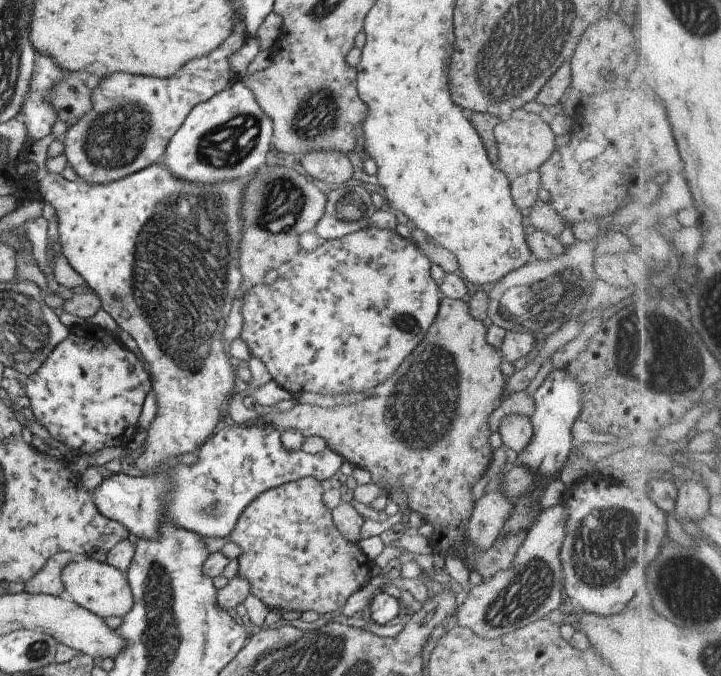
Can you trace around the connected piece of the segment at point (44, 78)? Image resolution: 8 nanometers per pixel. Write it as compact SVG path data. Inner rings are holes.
M34 52L33 67L31 70L31 82L27 86L19 114L13 116L21 122L26 130L26 141L21 148L24 154L26 148L35 141L51 134L53 124L59 120L55 108L45 102L45 98L49 98L49 88L57 86L57 80L63 74L69 74L67 70L63 70L61 66L57 66L57 62L53 62L53 58Z

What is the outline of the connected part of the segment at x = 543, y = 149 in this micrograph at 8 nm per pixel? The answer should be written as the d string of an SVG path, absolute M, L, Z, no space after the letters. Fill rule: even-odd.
M521 109L512 111L509 116L495 124L492 134L497 150L498 170L509 182L517 176L538 171L557 147L548 124L541 120L538 114L525 112Z

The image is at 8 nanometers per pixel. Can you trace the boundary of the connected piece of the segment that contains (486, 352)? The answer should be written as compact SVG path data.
M441 297L440 305L437 308L437 314L435 314L431 326L429 326L429 329L425 332L425 337L419 342L419 344L417 344L417 346L415 346L415 348L413 348L413 350L411 350L411 352L409 352L409 354L407 354L407 356L405 356L405 358L403 358L403 362L397 366L397 370L395 370L389 378L385 378L385 381L381 382L381 384L371 387L369 392L367 392L359 402L345 404L345 406L332 404L328 407L320 407L317 405L309 406L309 404L295 403L289 408L289 410L283 410L278 413L259 413L257 419L252 422L236 424L226 420L225 423L232 424L233 426L256 426L261 428L269 426L269 428L277 430L278 433L282 433L288 429L294 429L299 431L303 438L317 436L324 440L326 447L341 456L342 460L347 461L349 464L353 465L354 468L361 468L368 471L371 476L371 482L375 482L375 484L379 484L379 486L383 486L383 488L395 490L397 497L399 496L399 486L401 486L409 510L420 514L425 524L429 524L432 528L430 538L427 540L431 549L445 553L445 556L447 556L447 554L454 554L458 557L459 554L461 554L465 560L471 560L471 568L468 570L471 572L477 572L477 574L481 576L481 580L486 581L491 578L493 574L499 572L499 570L507 570L507 568L511 566L513 556L515 556L517 550L523 546L523 540L525 540L525 536L527 536L527 530L509 532L509 534L505 534L505 536L499 536L495 542L493 542L487 550L483 550L483 552L481 552L477 546L469 544L469 540L465 538L465 528L467 528L465 524L467 524L467 520L469 520L469 516L471 516L471 510L473 510L473 506L475 506L475 501L472 497L472 488L483 476L493 454L493 450L491 450L491 446L489 446L489 436L492 432L486 420L489 414L495 410L501 402L503 402L504 397L506 396L503 393L506 379L503 374L501 374L499 368L500 363L504 360L495 348L491 348L491 346L487 344L485 341L485 332L486 328L481 324L481 321L475 320L475 318L469 316L469 308L467 308L465 302L462 302L461 299L451 300L451 298Z

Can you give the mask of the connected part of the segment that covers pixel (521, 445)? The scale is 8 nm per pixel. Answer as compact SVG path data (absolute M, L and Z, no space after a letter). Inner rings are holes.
M507 414L498 422L498 428L497 432L504 447L515 454L519 454L527 448L527 442L531 440L532 434L529 418L523 414Z

